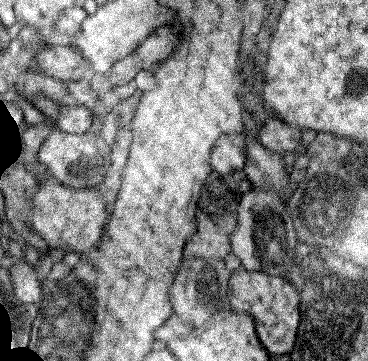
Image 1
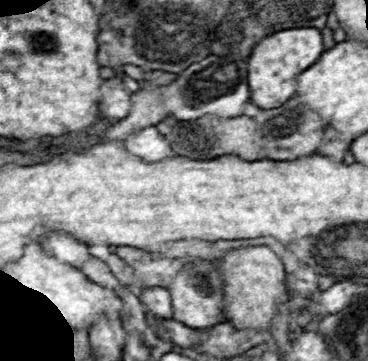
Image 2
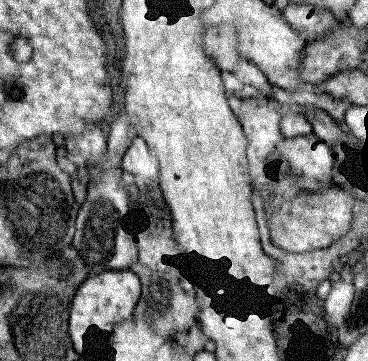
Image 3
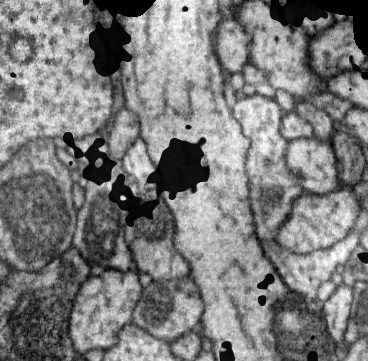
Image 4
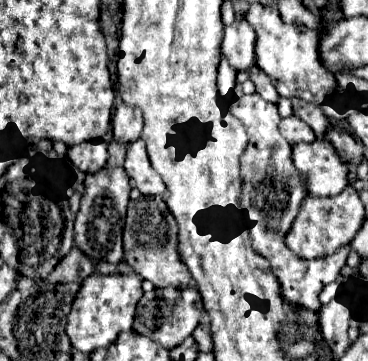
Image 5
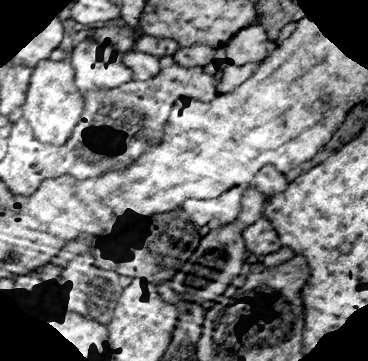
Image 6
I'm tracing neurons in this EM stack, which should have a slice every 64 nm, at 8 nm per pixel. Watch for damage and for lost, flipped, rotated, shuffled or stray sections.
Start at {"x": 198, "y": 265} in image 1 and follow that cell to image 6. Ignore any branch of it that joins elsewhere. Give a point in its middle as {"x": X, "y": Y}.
{"x": 84, "y": 288}

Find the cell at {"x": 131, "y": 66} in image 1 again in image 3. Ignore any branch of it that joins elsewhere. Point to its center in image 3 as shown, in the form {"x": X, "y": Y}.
{"x": 249, "y": 74}

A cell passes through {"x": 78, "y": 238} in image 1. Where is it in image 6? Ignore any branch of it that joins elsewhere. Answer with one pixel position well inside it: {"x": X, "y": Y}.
{"x": 53, "y": 106}

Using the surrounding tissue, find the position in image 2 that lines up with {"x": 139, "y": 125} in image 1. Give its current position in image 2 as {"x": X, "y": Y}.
{"x": 142, "y": 239}

